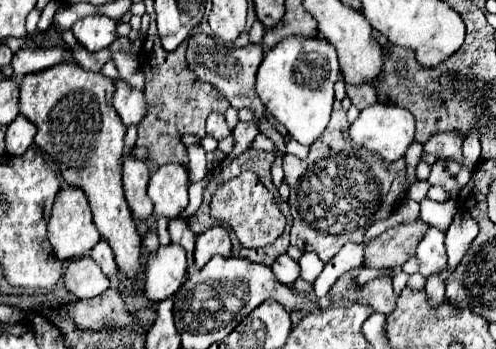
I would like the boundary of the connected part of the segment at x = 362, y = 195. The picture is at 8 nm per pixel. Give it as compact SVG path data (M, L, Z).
M335 100L329 126L313 142L309 156L299 160L287 154L283 158L283 170L291 188L291 246L301 252L315 252L323 262L329 262L343 244L363 242L365 230L375 220L389 218L405 186L405 158L385 162L379 154L353 146L347 114L339 100Z

